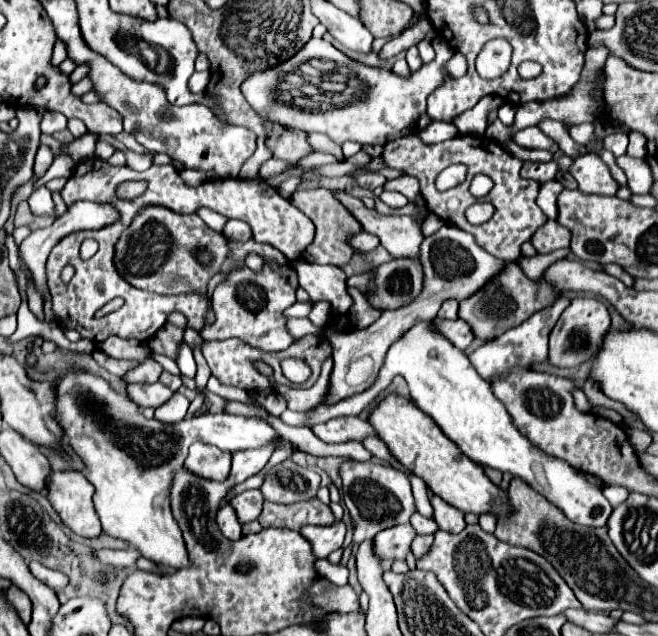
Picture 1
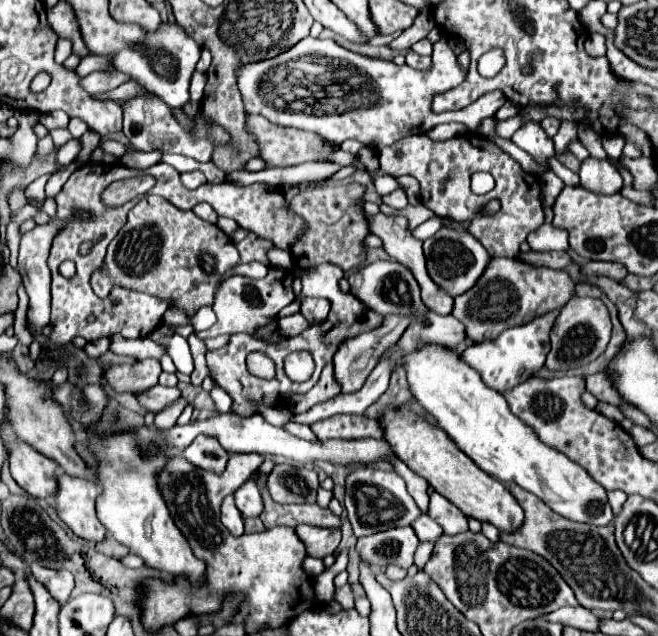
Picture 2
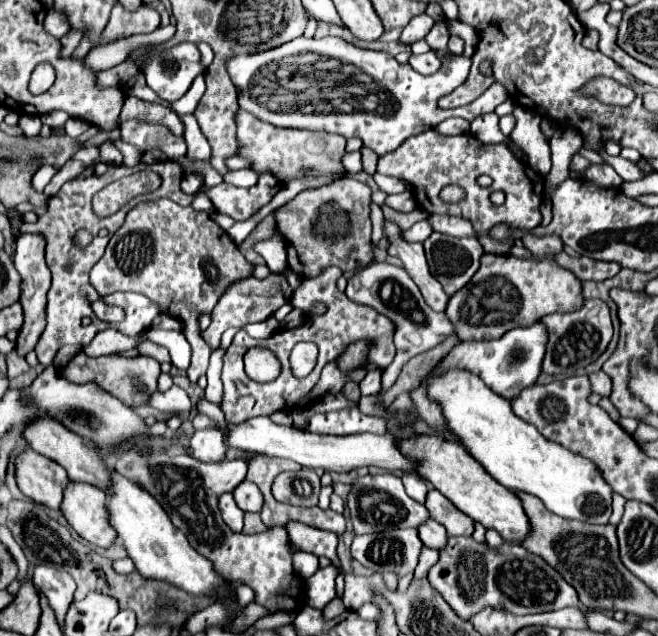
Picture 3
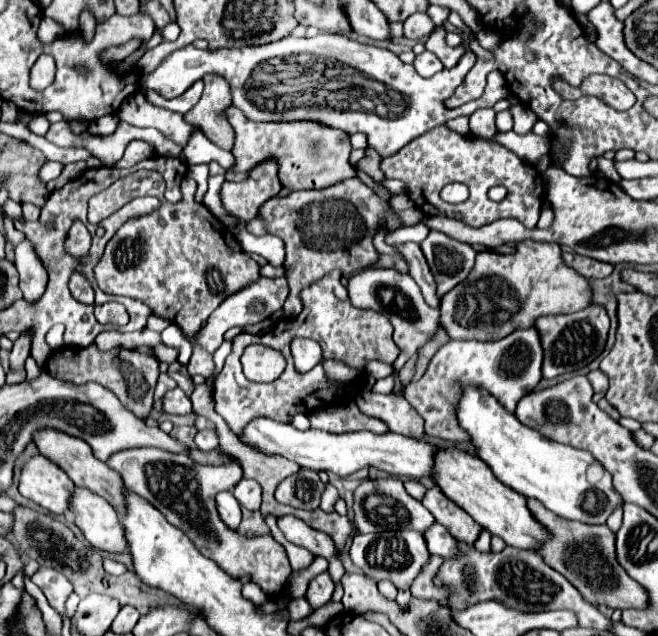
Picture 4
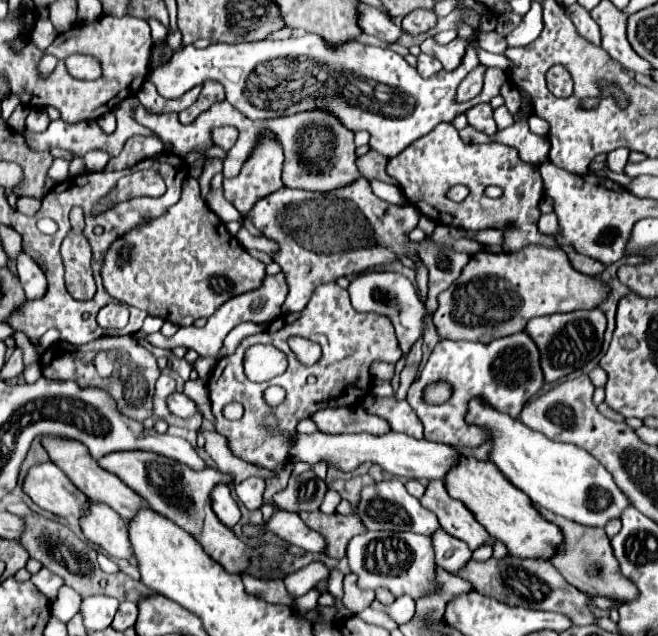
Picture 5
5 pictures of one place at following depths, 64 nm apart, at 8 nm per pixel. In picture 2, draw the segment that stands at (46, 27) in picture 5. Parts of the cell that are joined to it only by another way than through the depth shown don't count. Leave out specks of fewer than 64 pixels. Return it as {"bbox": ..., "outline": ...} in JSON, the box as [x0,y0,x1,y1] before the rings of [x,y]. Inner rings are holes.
{"bbox":[48,2,88,56],"outline":[[[58,2],[54,8],[48,8],[48,24],[60,38],[70,38],[74,42],[74,52],[80,56],[88,54],[88,48],[80,40],[80,32],[76,32],[76,16],[70,4]]]}

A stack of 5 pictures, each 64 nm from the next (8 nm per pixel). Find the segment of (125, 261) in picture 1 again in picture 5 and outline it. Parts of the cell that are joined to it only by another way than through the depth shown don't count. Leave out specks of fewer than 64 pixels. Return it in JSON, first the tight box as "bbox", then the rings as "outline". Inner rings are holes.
{"bbox":[102,176,266,380],"outline":[[[192,176],[184,180],[182,196],[168,214],[112,244],[102,268],[112,298],[176,326],[192,326],[196,318],[208,318],[226,300],[260,288],[264,278],[266,266],[230,236],[224,222],[200,198],[198,180]],[[200,358],[200,360],[194,364],[194,370],[198,372],[198,376],[200,376],[202,380],[208,380],[214,364],[216,364],[216,360],[204,360],[204,358]]]}

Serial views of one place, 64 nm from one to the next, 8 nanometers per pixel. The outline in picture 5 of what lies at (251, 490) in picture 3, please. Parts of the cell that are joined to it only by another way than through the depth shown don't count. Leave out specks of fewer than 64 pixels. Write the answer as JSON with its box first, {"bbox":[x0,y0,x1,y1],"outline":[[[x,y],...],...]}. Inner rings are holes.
{"bbox":[234,478,264,510],"outline":[[[246,478],[244,482],[240,482],[238,486],[234,486],[236,496],[240,498],[240,502],[248,508],[248,510],[256,510],[262,506],[262,496],[264,496],[264,480],[262,478]]]}

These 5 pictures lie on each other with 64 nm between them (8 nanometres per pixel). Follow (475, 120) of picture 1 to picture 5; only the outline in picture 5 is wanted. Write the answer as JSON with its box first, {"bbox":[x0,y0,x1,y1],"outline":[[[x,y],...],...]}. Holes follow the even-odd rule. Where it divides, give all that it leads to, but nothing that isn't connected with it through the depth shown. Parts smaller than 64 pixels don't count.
{"bbox":[148,34,508,156],"outline":[[[316,34],[292,36],[292,38],[286,38],[286,40],[260,40],[260,42],[212,44],[212,46],[218,46],[218,52],[214,52],[210,48],[198,50],[194,46],[186,46],[186,48],[174,52],[172,60],[166,66],[154,68],[148,78],[156,84],[158,94],[162,98],[180,98],[184,92],[192,90],[194,86],[204,84],[206,80],[214,80],[214,82],[220,82],[224,86],[226,100],[252,120],[264,120],[264,118],[276,118],[276,116],[284,116],[284,114],[296,114],[296,112],[308,110],[308,108],[326,108],[330,112],[336,112],[336,116],[340,116],[340,120],[344,120],[344,124],[348,124],[348,128],[352,128],[354,132],[368,130],[370,132],[370,146],[376,152],[384,154],[384,156],[400,154],[400,150],[404,150],[414,140],[428,134],[440,122],[452,122],[454,116],[466,112],[468,108],[472,108],[476,104],[482,104],[482,102],[490,102],[490,98],[494,98],[498,94],[500,84],[504,80],[508,80],[506,74],[500,68],[488,66],[486,72],[484,72],[482,92],[476,98],[472,98],[468,102],[462,102],[462,104],[456,100],[458,84],[468,76],[468,72],[472,72],[474,68],[480,66],[480,60],[478,60],[480,42],[478,40],[472,46],[468,46],[460,68],[456,68],[452,72],[442,70],[436,76],[430,76],[426,80],[420,78],[420,74],[410,64],[406,64],[406,60],[402,56],[398,56],[396,52],[392,52],[388,48],[374,48],[374,46],[364,46],[360,42],[350,42],[350,44],[336,50],[336,48],[328,48],[320,40],[320,36],[316,36]],[[318,48],[324,50],[324,52],[328,50],[328,60],[308,58],[306,52],[308,50],[314,52]]]}

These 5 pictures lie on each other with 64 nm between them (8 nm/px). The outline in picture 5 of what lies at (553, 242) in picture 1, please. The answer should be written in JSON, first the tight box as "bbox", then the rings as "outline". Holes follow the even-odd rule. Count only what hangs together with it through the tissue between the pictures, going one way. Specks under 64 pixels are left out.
{"bbox":[432,246,610,340],"outline":[[[528,246],[520,252],[478,252],[464,266],[460,278],[438,296],[438,310],[432,316],[440,338],[480,340],[510,336],[524,330],[530,318],[598,308],[610,294],[604,280],[574,270],[562,248]]]}

